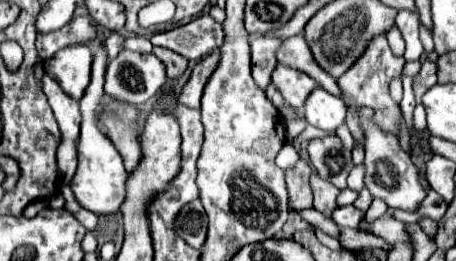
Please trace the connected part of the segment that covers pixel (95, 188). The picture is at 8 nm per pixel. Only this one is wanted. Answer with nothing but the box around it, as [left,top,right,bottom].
[71,48,127,214]

